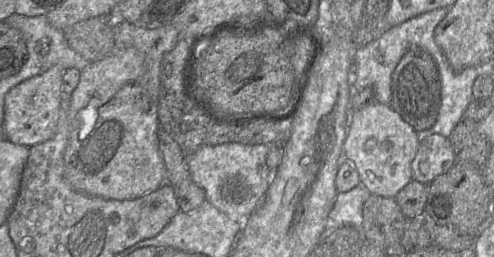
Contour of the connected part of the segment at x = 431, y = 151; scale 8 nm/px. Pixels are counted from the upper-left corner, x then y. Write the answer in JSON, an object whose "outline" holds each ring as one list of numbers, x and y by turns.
{"outline":[[429,135,419,141,418,150,411,163,412,179,428,185,447,172,456,161,449,137]]}

